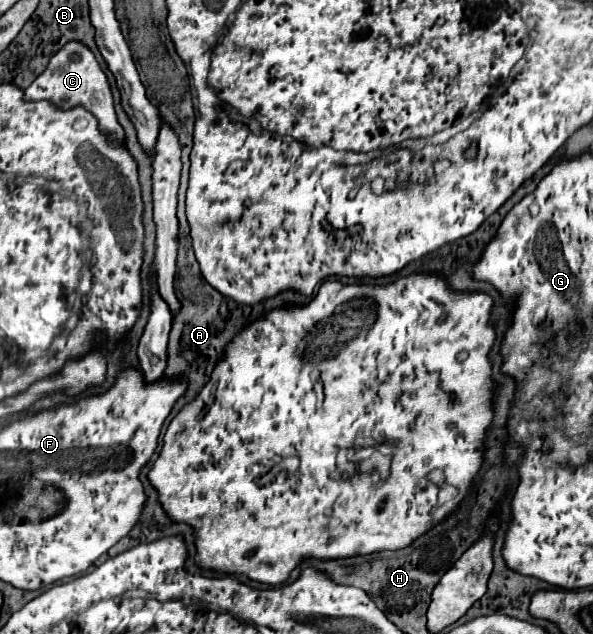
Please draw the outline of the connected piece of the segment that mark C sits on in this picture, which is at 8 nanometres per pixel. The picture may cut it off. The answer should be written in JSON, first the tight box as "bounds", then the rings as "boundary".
{"bounds":[25,41,123,137],"boundary":[[[69,41],[51,57],[47,69],[25,89],[25,97],[27,101],[49,99],[49,101],[55,101],[55,105],[63,105],[63,107],[85,105],[87,111],[95,113],[105,133],[115,133],[115,137],[123,137],[123,127],[117,123],[117,117],[115,117],[113,97],[111,97],[107,77],[99,67],[95,55],[79,41]]]}

